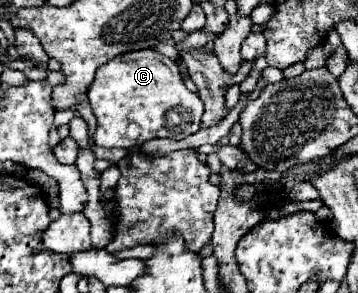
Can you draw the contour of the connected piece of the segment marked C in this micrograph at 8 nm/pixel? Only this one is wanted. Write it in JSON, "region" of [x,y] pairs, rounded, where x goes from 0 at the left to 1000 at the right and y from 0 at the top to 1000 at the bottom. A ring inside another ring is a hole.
{"region":[[[388,171],[360,177],[344,191],[316,198],[310,212],[288,218],[265,273],[243,314],[260,389],[271,403],[271,444],[260,457],[260,485],[288,505],[372,505],[394,498],[411,478],[427,471],[478,471],[478,478],[511,478],[556,444],[556,416],[567,396],[567,348],[545,314],[528,314],[522,294],[506,273],[500,232],[489,212],[444,198],[427,171]],[[360,430],[377,430],[377,464],[360,457]]]}

